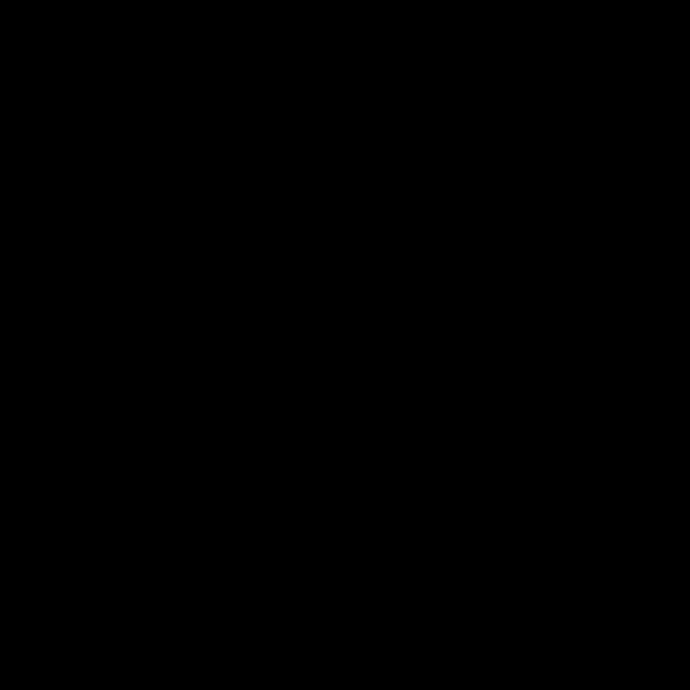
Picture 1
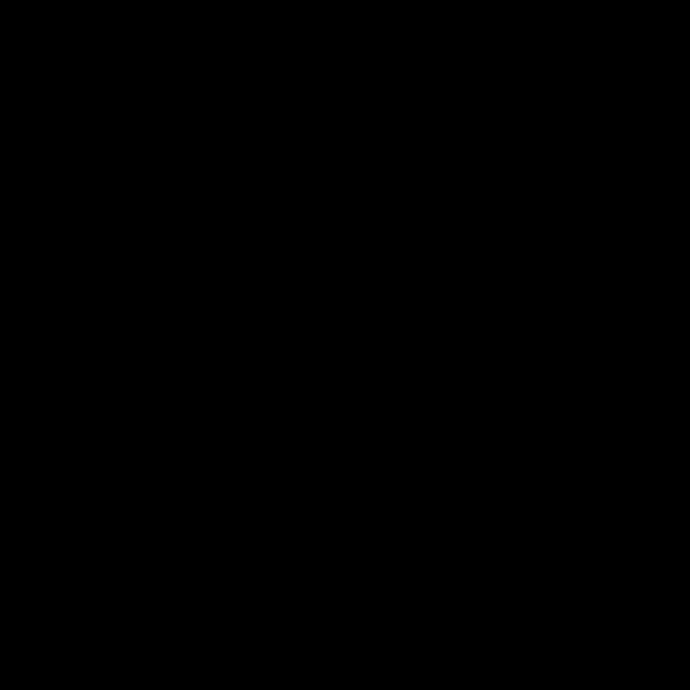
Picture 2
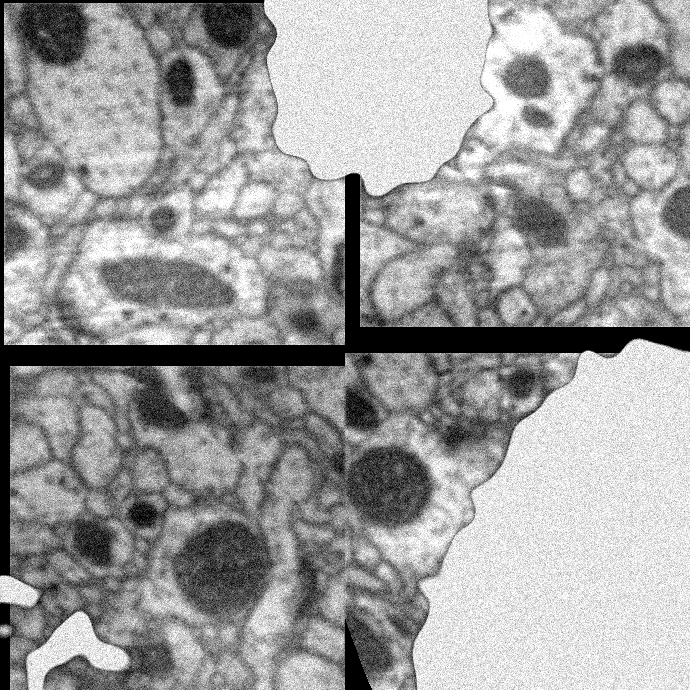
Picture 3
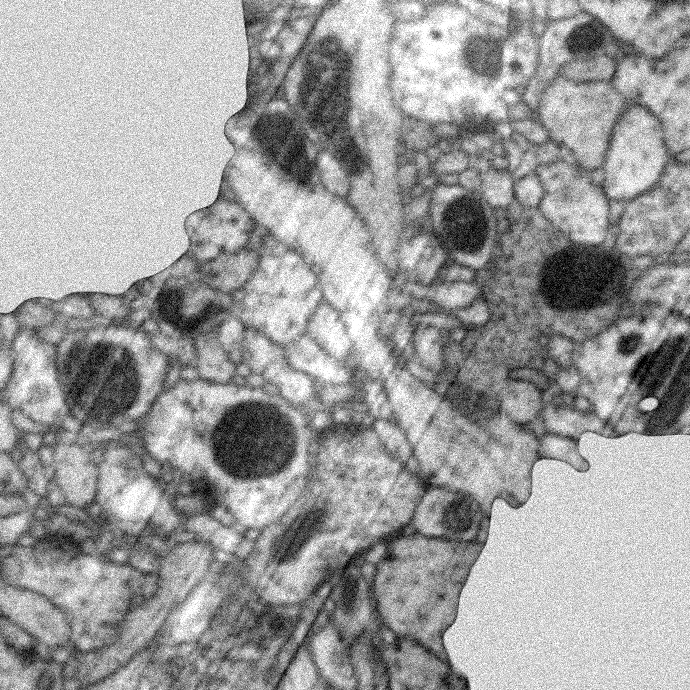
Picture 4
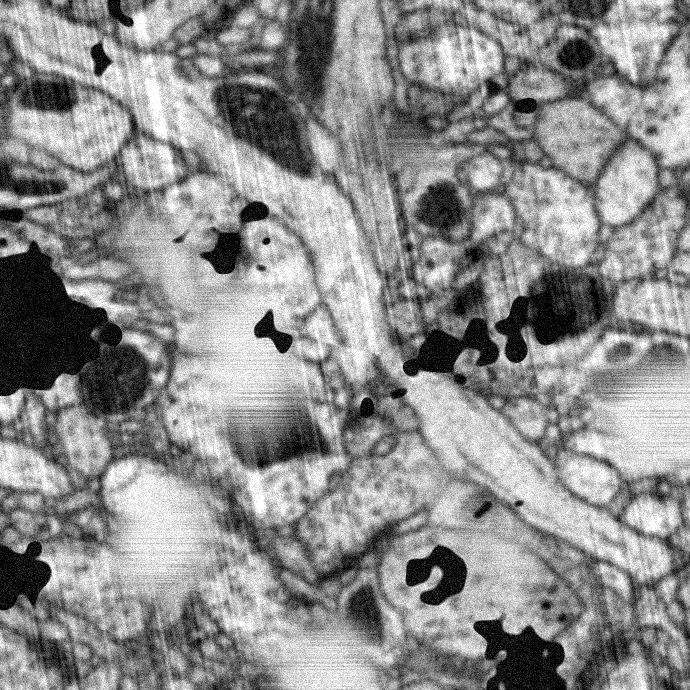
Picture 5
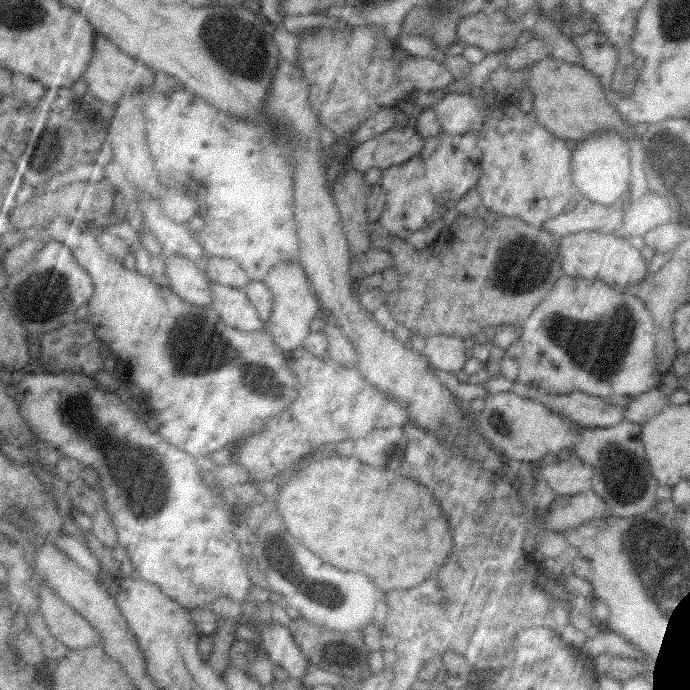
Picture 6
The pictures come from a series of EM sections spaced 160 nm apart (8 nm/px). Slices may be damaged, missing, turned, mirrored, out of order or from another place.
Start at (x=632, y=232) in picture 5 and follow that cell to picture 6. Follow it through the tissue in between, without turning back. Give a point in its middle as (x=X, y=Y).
(x=588, y=218)

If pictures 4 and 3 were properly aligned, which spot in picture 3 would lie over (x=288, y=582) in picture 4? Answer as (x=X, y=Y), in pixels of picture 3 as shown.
(x=215, y=250)

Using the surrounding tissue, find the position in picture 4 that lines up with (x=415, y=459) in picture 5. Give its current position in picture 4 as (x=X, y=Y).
(x=400, y=474)

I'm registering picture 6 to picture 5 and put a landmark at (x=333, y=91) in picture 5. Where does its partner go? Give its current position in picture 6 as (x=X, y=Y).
(x=313, y=22)

